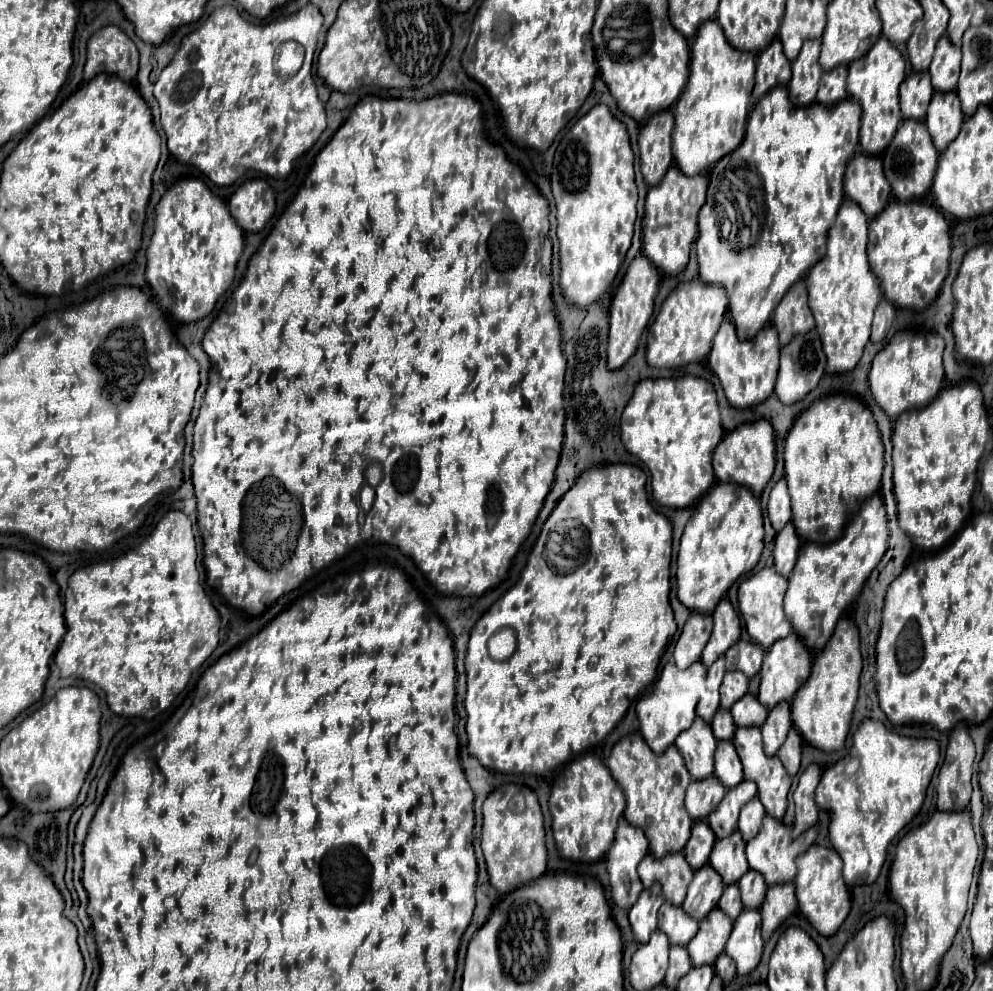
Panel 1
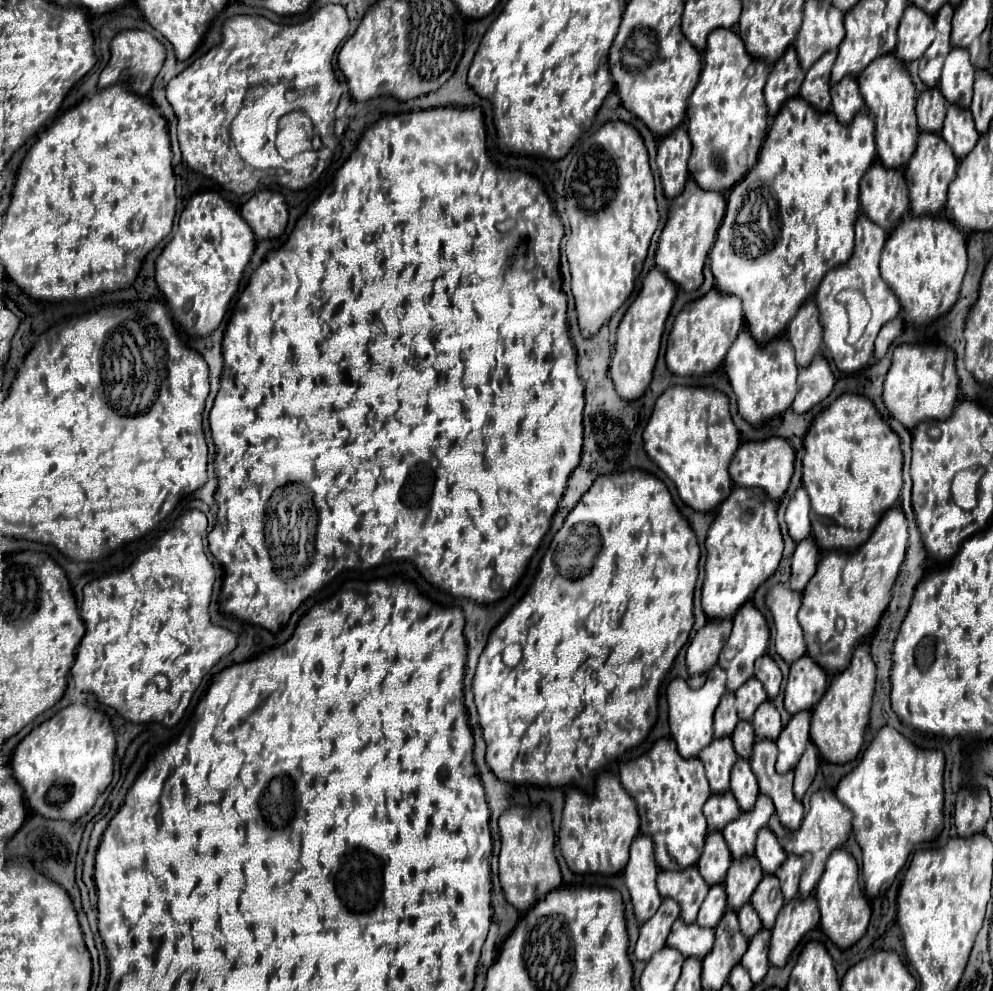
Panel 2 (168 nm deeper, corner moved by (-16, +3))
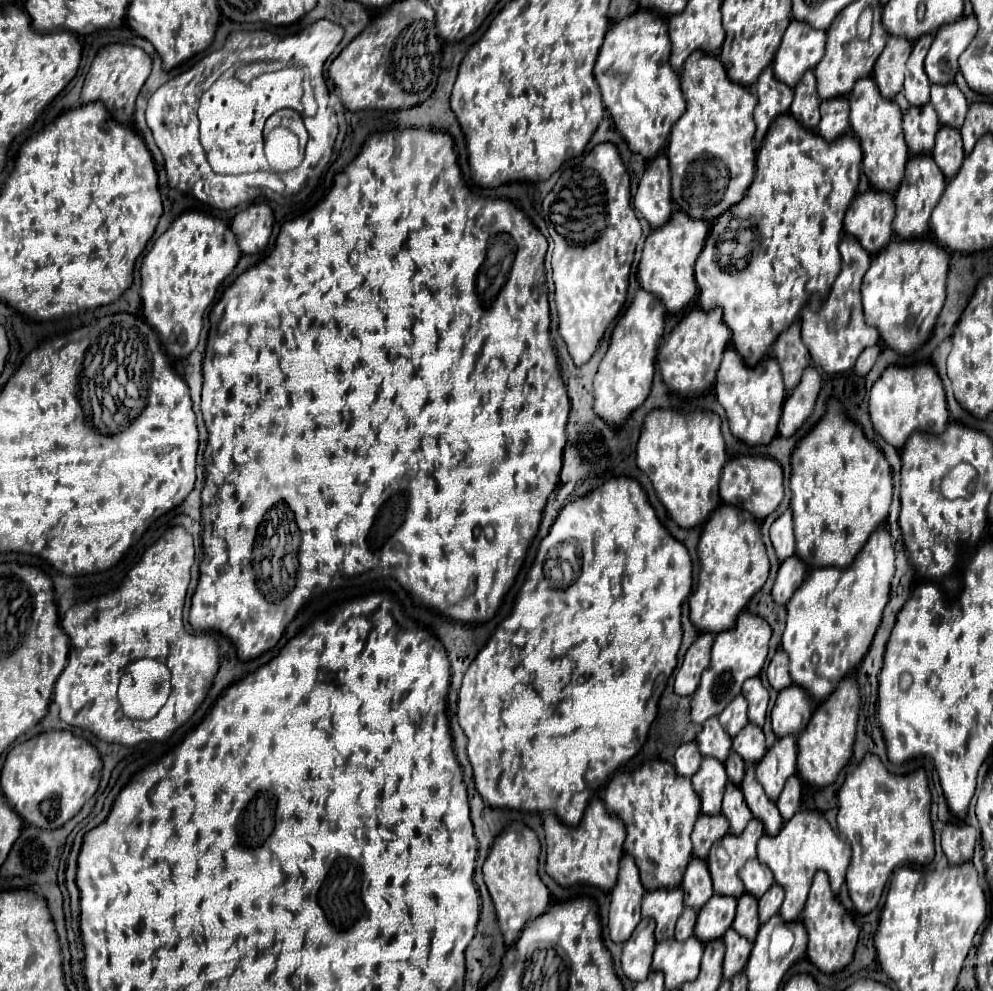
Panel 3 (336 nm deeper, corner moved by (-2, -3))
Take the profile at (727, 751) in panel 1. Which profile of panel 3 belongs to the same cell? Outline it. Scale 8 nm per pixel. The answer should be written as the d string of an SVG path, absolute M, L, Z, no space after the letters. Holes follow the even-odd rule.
M728 782L726 792L724 792L722 814L730 822L730 834L740 834L744 830L744 826L752 820L752 814L744 802L742 790L738 786L734 786L732 782Z

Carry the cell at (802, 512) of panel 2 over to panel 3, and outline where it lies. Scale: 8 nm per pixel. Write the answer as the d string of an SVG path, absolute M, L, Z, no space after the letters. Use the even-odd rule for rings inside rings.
M790 508L780 518L774 520L774 524L770 528L770 540L772 540L776 556L780 560L794 554L796 540L794 540L794 532L792 532L792 510Z

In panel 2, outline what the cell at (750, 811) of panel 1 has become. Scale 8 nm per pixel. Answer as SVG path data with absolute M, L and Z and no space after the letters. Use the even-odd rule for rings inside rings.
M768 828L758 832L754 856L756 856L756 860L758 860L764 874L776 874L780 864L786 860L786 852L780 848L778 838Z

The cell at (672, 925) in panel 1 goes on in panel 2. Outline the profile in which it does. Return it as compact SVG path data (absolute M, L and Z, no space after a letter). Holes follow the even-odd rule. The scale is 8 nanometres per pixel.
M676 920L668 934L666 946L678 950L684 958L704 960L714 946L714 928L700 928L698 924L680 924L680 920Z

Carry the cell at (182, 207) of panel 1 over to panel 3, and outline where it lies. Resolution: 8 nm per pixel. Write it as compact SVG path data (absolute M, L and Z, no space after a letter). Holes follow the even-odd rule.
M202 212L180 214L170 224L170 228L154 242L150 252L144 256L142 268L140 268L140 274L142 274L142 288L140 288L142 312L144 312L146 322L160 334L162 346L166 348L166 352L170 356L186 358L198 346L202 324L204 324L204 312L212 304L222 280L234 270L240 256L242 256L242 252L238 250L236 238L234 238L232 230L228 228L228 224L222 222L220 218L212 218L212 216L202 214Z

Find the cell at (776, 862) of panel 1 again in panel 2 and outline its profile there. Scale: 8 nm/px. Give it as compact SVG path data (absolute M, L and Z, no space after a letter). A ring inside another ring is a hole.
M788 856L786 862L780 866L780 870L776 872L776 876L780 880L784 902L790 902L798 894L798 882L800 882L800 874L804 870L804 864L808 864L808 856L802 856L802 858Z

